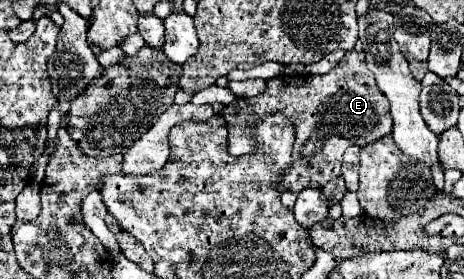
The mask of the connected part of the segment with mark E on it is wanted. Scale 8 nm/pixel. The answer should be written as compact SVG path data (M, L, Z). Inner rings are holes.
M345 52L341 62L327 74L321 76L303 76L303 74L281 74L277 78L267 80L267 88L261 96L253 98L237 98L237 104L223 106L223 118L227 122L229 130L229 152L233 156L253 154L257 152L257 142L253 140L253 130L257 118L263 118L267 114L281 112L287 116L295 126L295 146L293 146L293 160L291 166L281 174L281 182L277 184L279 192L293 192L299 194L303 188L315 188L321 192L321 198L333 206L339 204L341 198L347 194L343 176L341 176L341 156L351 146L369 146L393 132L393 122L389 114L389 102L379 92L373 74L365 66L365 52Z

